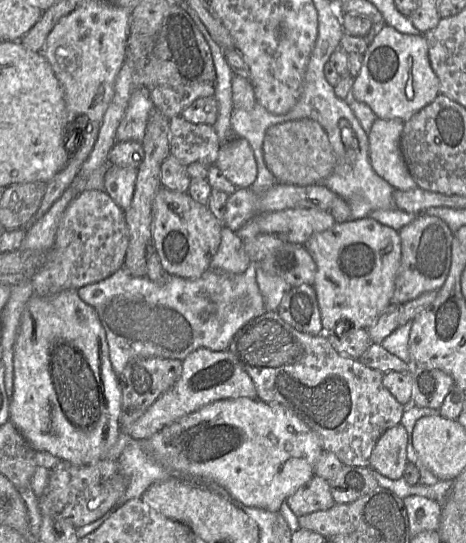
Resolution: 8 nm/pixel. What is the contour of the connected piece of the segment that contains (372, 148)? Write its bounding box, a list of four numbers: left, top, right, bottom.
[369,118,417,191]

